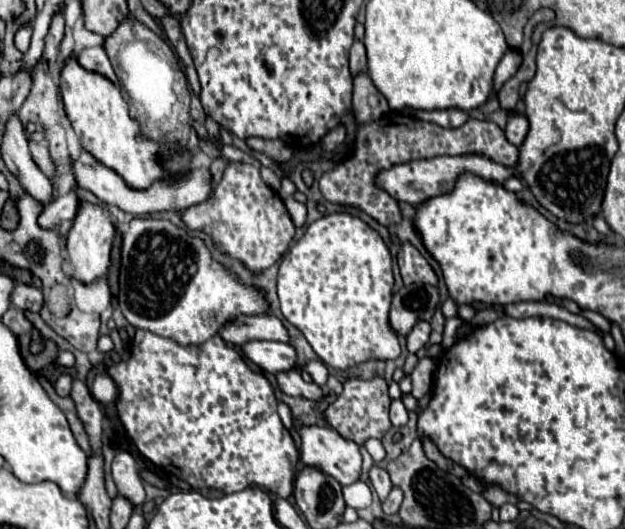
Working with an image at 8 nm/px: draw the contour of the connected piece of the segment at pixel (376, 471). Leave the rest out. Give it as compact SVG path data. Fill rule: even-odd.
M371 467L369 479L371 479L371 483L373 483L379 499L385 501L385 497L389 495L389 491L391 491L391 487L393 487L393 483L391 483L391 479L389 479L389 473L387 473L383 467Z

